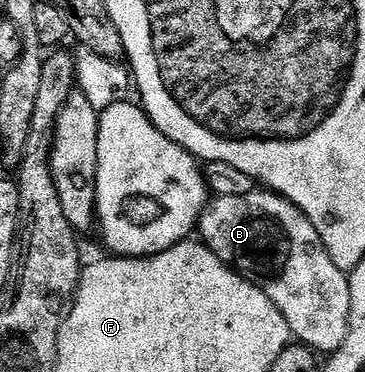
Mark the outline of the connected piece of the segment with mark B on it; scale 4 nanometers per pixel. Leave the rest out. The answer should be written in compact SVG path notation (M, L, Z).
M266 189L241 193L241 197L214 196L199 219L197 235L222 263L257 284L281 309L281 317L302 346L316 353L341 349L349 333L348 272L333 265L317 229L291 202Z

